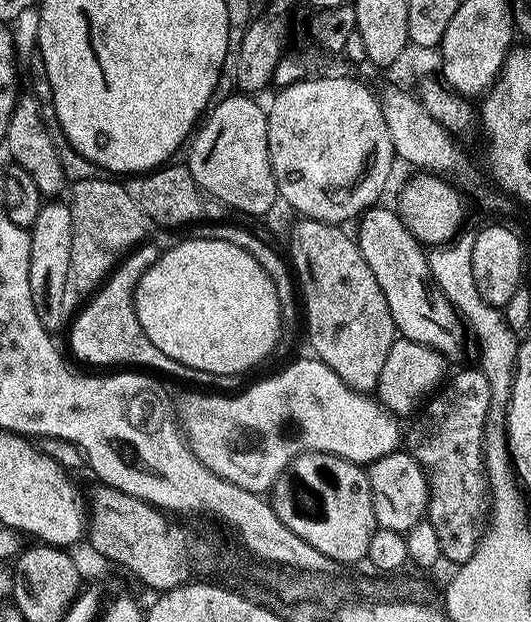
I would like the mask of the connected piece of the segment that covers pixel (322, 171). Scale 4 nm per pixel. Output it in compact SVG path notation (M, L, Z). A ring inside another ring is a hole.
M328 75L325 79L312 79L305 77L287 87L281 87L276 91L272 104L267 104L268 112L268 144L270 145L270 165L274 173L276 189L281 200L284 199L297 211L297 216L306 219L317 219L323 223L347 224L347 219L355 220L364 214L370 207L377 206L381 202L380 194L385 188L386 177L389 176L390 167L394 160L392 150L392 138L390 129L386 125L386 117L380 104L380 95L372 92L360 79L347 79L344 75Z

